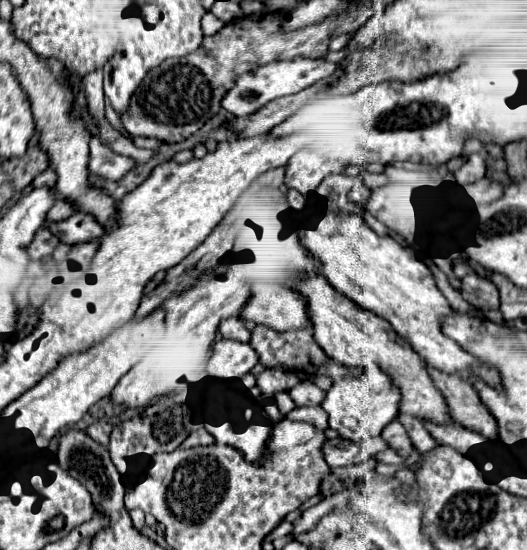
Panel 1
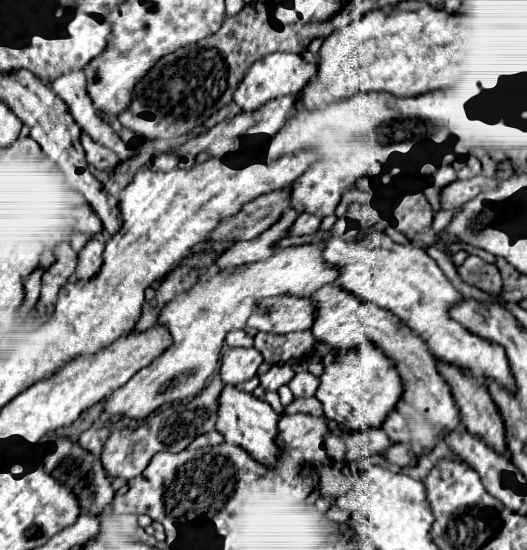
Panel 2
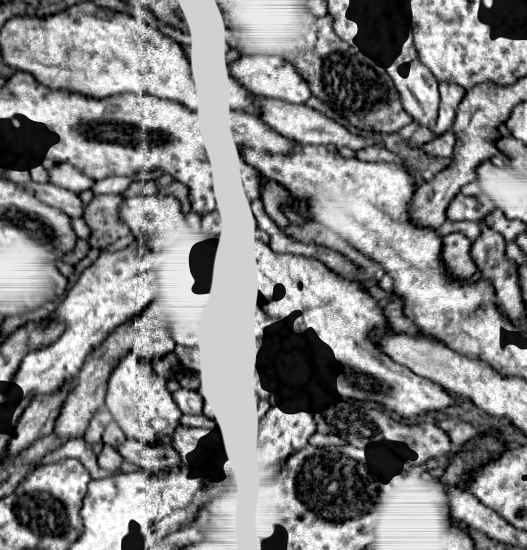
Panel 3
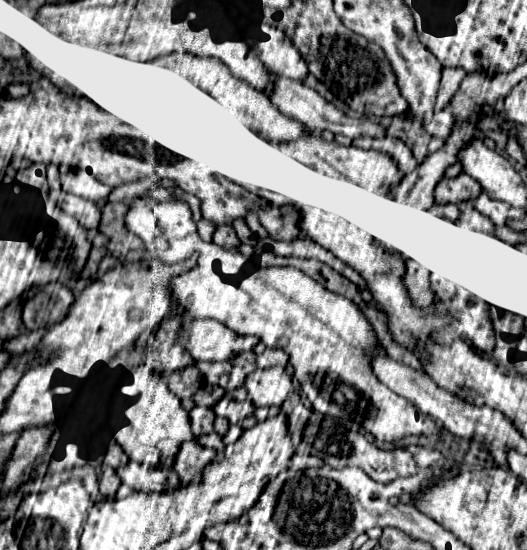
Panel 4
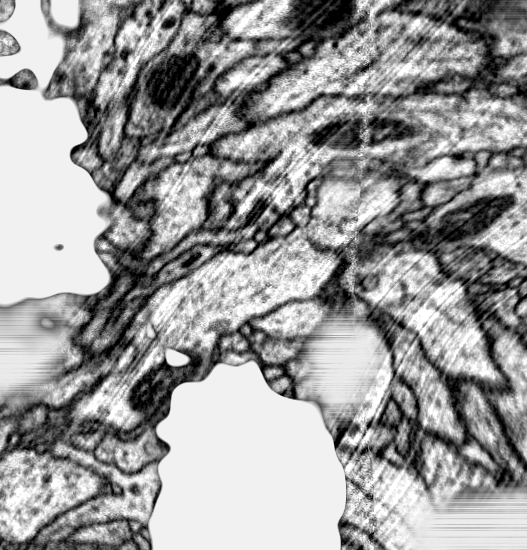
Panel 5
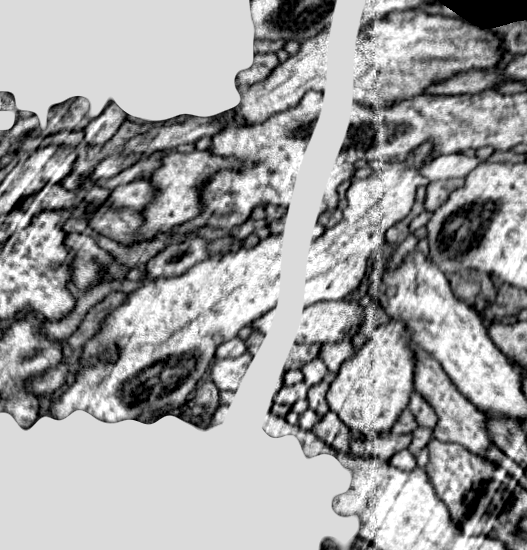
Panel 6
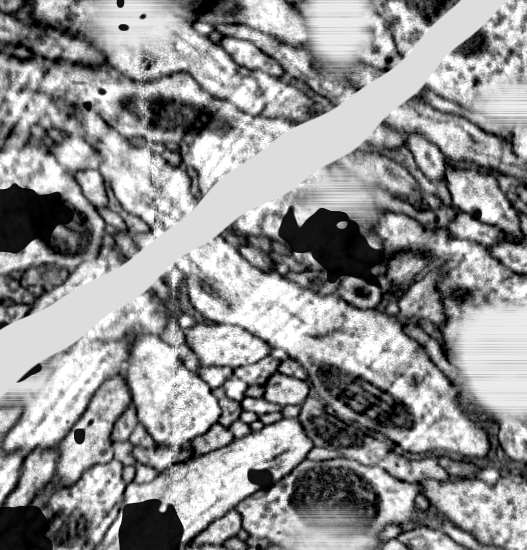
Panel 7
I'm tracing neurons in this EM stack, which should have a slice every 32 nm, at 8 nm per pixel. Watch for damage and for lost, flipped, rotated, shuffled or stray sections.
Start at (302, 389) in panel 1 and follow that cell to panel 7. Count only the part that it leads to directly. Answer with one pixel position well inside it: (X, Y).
(230, 409)

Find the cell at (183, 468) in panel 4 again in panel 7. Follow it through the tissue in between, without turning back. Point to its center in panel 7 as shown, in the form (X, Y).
(215, 438)

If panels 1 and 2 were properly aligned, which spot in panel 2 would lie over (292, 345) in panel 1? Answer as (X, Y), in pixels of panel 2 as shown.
(290, 343)

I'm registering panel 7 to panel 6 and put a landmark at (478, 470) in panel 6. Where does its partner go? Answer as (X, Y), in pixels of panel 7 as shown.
(76, 497)

